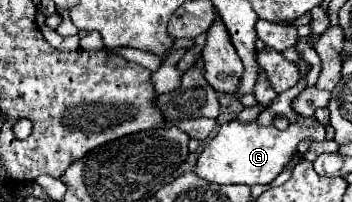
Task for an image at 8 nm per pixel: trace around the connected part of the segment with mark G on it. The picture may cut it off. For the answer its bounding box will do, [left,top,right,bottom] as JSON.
[196,116,324,184]

